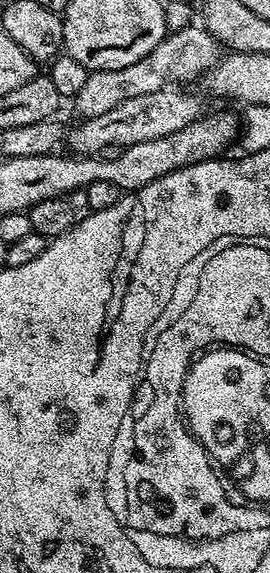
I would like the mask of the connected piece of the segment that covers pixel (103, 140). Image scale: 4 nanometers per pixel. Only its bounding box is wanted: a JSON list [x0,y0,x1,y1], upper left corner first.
[70,87,205,155]

